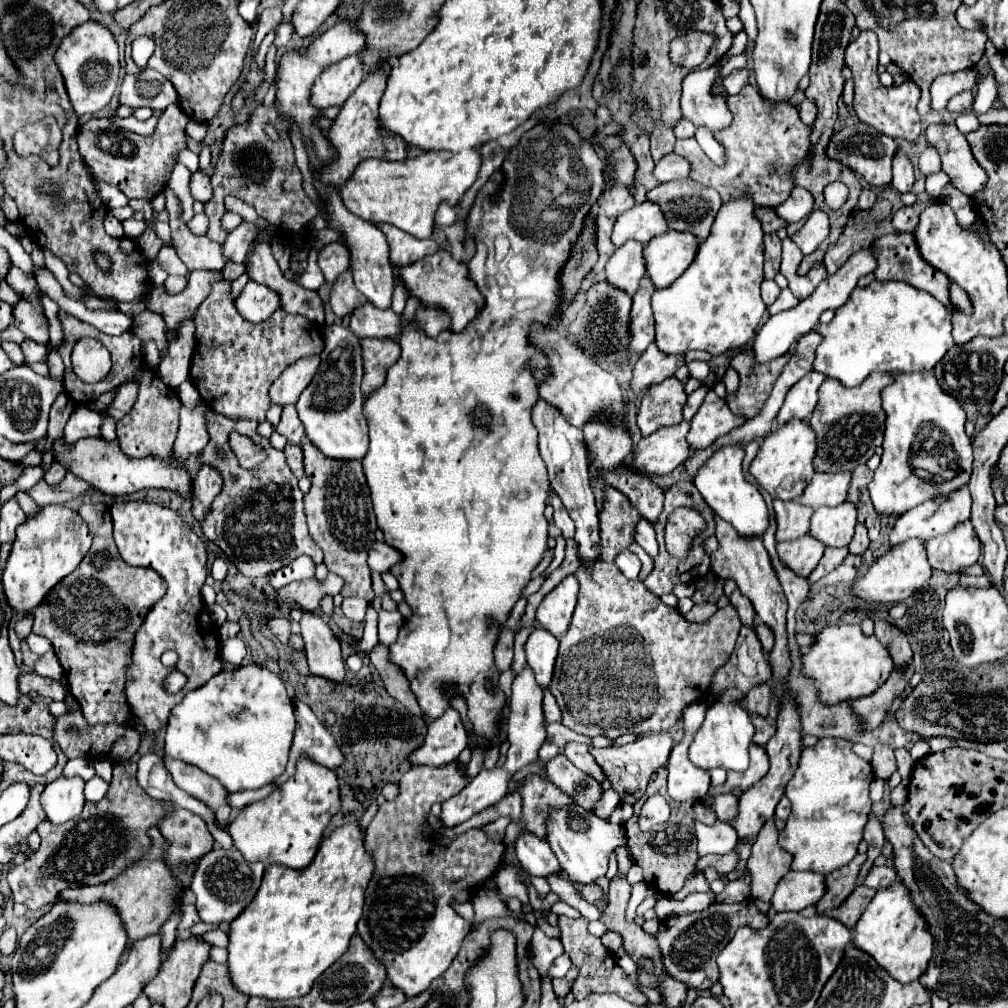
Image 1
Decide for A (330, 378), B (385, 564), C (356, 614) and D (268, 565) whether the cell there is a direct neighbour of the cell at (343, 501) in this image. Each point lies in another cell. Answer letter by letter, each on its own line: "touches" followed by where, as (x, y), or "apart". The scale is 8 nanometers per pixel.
A: touches (329, 456)
B: touches (367, 557)
C: touches (357, 597)
D: touches (309, 532)

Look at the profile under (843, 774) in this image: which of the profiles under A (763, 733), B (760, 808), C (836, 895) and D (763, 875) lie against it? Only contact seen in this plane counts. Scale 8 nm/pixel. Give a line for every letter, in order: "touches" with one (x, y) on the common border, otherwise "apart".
A: apart
B: touches (794, 773)
C: touches (842, 866)
D: touches (785, 850)

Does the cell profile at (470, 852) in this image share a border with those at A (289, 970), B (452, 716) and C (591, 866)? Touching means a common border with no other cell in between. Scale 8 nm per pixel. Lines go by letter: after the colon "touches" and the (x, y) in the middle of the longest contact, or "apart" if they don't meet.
A: touches (368, 881)
B: touches (433, 766)
C: apart

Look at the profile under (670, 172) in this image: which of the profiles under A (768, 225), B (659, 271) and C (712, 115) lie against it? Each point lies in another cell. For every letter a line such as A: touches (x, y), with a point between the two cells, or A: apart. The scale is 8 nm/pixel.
A: apart
B: apart
C: apart

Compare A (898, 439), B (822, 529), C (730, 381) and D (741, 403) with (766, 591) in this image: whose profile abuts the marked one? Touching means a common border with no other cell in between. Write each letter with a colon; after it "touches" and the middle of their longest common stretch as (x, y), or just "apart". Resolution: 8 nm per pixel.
A: apart
B: apart
C: apart
D: apart

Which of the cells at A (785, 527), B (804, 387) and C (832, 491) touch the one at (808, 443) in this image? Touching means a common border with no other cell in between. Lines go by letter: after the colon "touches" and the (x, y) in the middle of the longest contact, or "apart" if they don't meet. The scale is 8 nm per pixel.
A: touches (785, 501)
B: touches (792, 419)
C: touches (806, 486)

